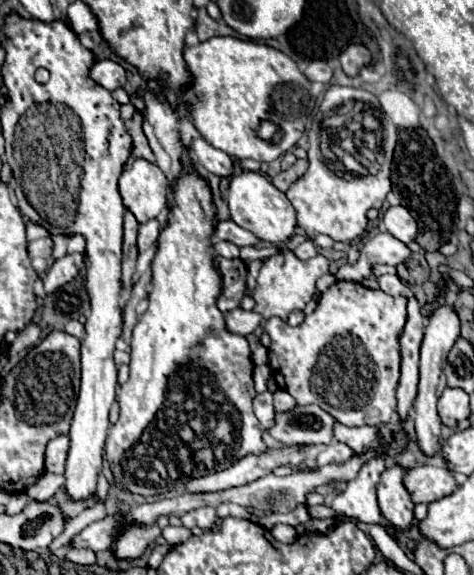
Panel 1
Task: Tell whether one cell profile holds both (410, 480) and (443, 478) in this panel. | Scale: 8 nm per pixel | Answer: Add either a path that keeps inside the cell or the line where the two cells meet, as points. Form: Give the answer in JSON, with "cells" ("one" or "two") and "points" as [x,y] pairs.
{"cells":"one","points":[[426,470]]}

